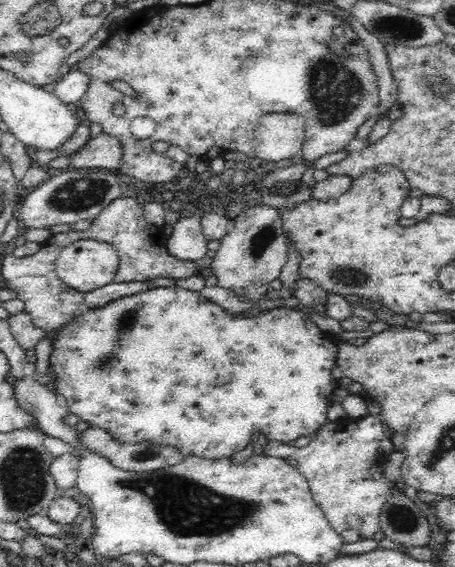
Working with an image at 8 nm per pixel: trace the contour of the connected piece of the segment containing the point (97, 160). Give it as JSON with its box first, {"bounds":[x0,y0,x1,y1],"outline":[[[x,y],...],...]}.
{"bounds":[68,133,122,169],"outline":[[[104,133],[90,138],[80,150],[68,154],[69,168],[112,168],[118,169],[122,158],[122,147],[118,139]]]}

